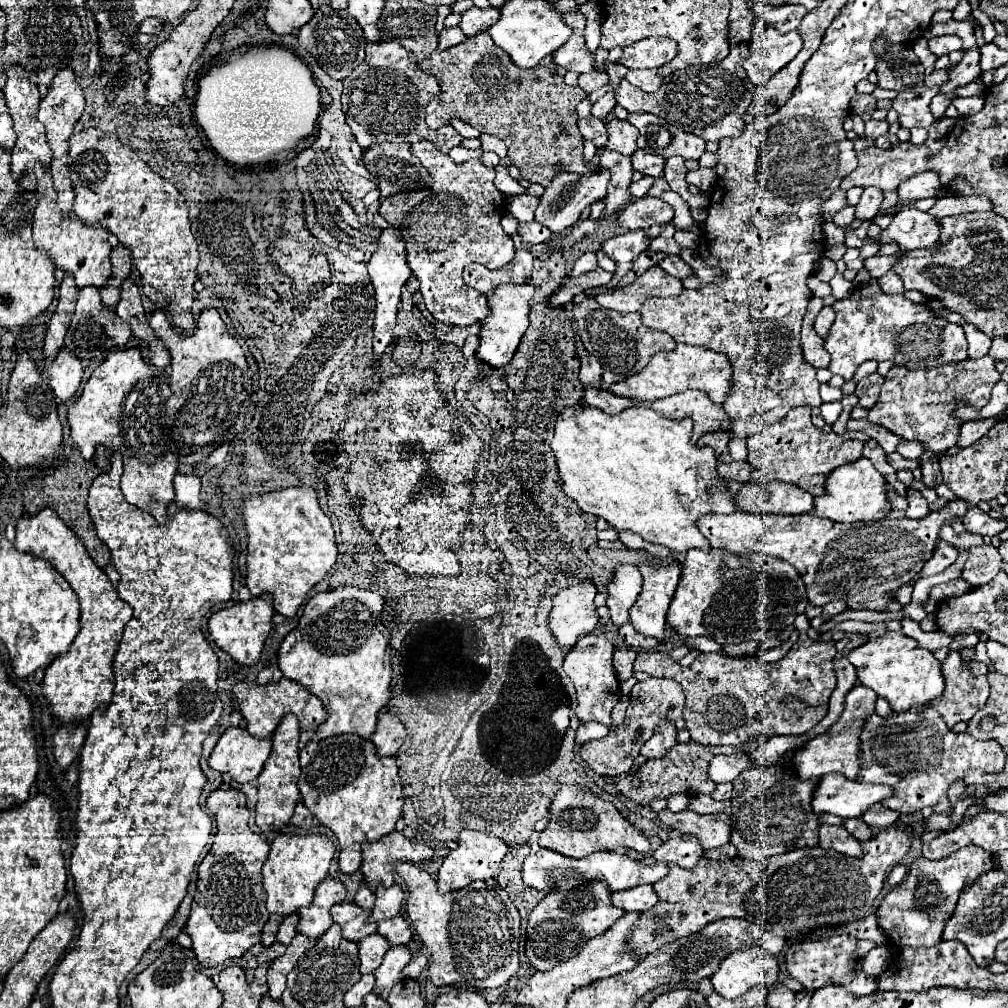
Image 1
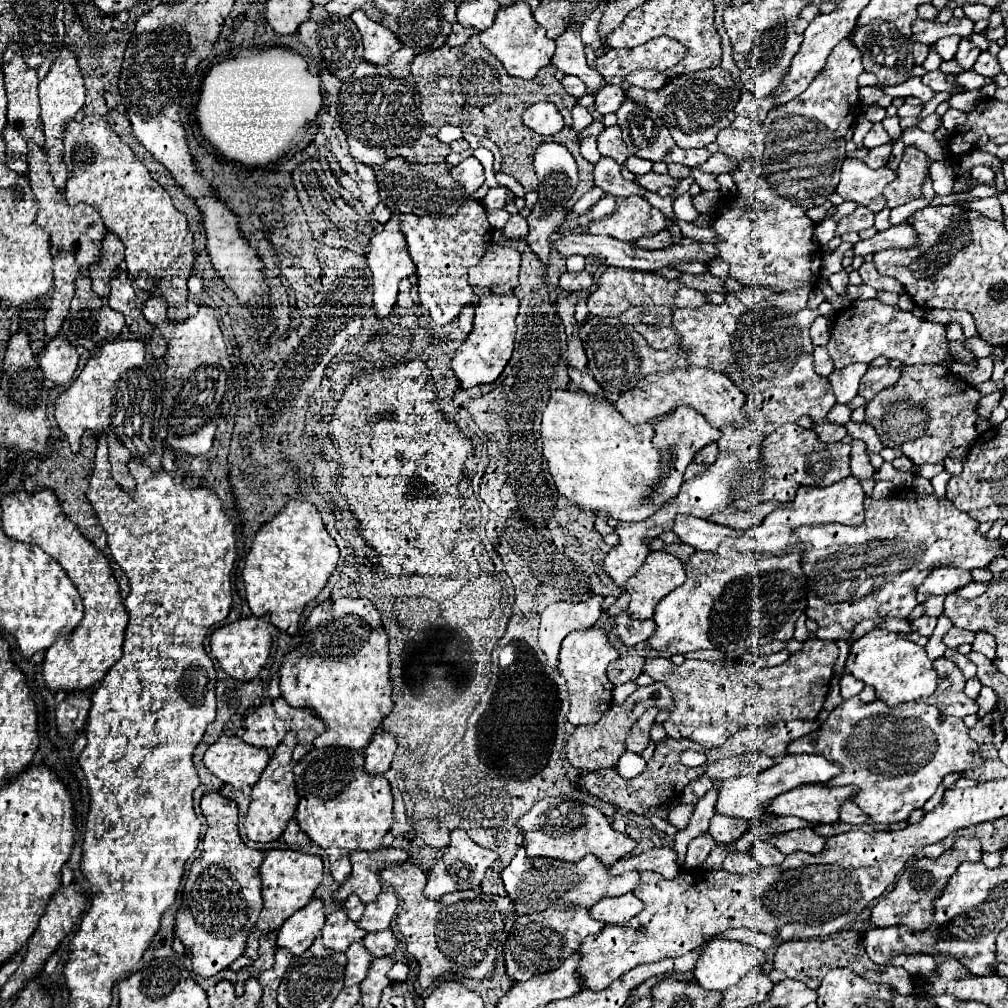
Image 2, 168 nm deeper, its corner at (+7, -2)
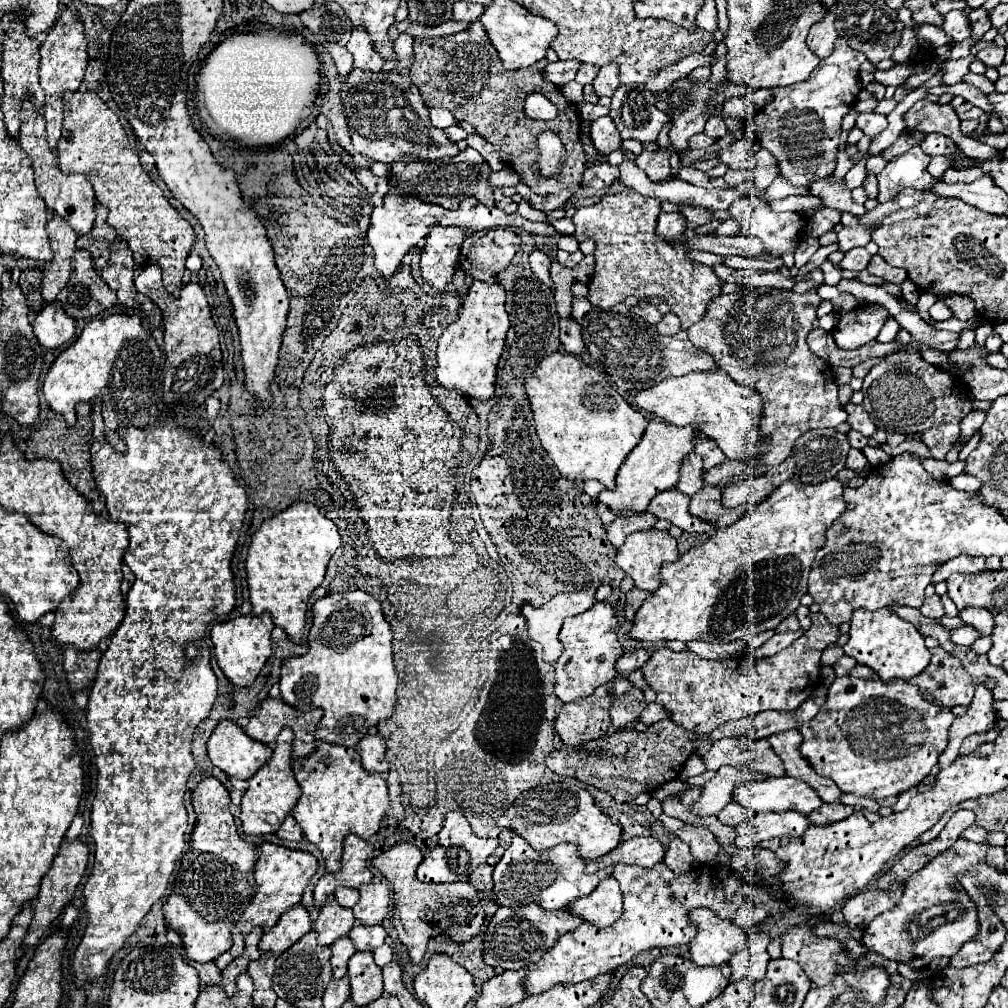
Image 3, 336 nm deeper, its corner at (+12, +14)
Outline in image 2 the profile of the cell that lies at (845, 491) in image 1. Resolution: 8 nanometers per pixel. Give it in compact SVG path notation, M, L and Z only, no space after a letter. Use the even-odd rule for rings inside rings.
M849 476L829 488L799 488L793 502L775 508L761 524L743 532L743 536L727 538L717 552L695 552L687 566L687 580L673 592L669 592L655 608L655 632L649 644L657 652L687 654L701 648L715 648L721 652L745 652L759 648L771 640L791 640L797 618L807 608L807 578L801 568L801 540L793 534L803 524L839 522L839 524L861 524L863 522L863 500L865 492L857 478Z

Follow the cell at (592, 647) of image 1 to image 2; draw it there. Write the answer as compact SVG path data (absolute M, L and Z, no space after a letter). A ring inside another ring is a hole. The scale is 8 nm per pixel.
M601 628L571 632L563 640L561 656L559 656L559 674L567 682L567 692L569 692L569 702L571 702L567 720L573 726L595 724L603 716L601 712L611 706L613 684L607 680L607 664L617 658L619 658L619 652L611 646L607 632Z

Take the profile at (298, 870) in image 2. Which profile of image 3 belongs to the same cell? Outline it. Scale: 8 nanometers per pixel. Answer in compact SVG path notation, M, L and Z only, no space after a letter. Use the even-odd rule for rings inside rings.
M264 842L260 848L260 858L256 862L254 868L254 878L256 878L256 896L252 898L252 902L248 904L248 908L244 910L244 914L240 916L240 920L234 926L232 932L232 948L230 954L236 958L244 952L244 936L250 934L252 928L260 926L264 930L268 930L270 926L274 926L280 918L282 912L286 912L290 906L298 904L304 892L304 886L310 882L310 878L316 874L318 870L318 860L310 854L310 852L302 852L302 850L290 850L284 846L276 846L270 842Z

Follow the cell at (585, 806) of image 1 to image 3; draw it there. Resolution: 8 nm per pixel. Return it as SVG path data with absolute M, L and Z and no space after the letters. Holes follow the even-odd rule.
M544 784L532 790L526 790L518 796L508 812L498 820L498 826L514 830L522 836L534 850L544 850L556 846L558 842L574 842L580 848L582 858L594 860L620 844L622 828L616 826L594 802L590 792L582 788L572 788L572 784Z

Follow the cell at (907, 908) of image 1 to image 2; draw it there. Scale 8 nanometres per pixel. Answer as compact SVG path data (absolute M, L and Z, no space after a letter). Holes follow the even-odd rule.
M961 836L955 840L955 844L943 852L939 858L919 858L911 862L903 874L899 876L895 888L881 896L871 912L871 922L879 928L885 926L907 926L907 928L925 928L929 920L933 920L933 900L941 894L941 888L945 888L949 876L957 870L961 862L979 862L981 860L981 844L973 836Z

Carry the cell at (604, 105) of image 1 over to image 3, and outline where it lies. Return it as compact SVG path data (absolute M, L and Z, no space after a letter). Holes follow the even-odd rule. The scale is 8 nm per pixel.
M608 64L608 66L602 66L598 76L594 78L592 82L594 86L594 92L596 96L612 96L614 90L620 86L620 80L618 80L618 64Z

